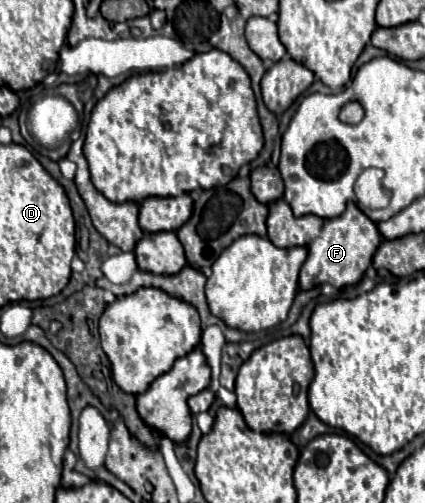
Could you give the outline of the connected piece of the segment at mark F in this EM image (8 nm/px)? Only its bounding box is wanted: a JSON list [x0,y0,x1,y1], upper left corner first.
[300,201,380,289]

